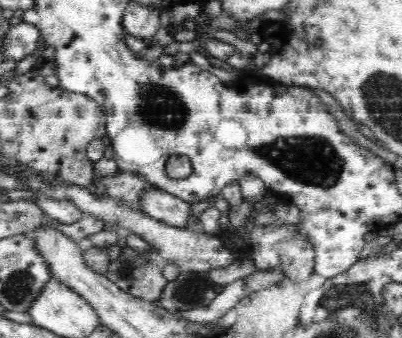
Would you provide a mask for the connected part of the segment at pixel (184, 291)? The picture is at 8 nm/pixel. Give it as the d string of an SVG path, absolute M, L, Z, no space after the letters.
M182 271L175 281L168 281L156 304L169 311L182 313L209 305L223 288L213 283L209 272Z

